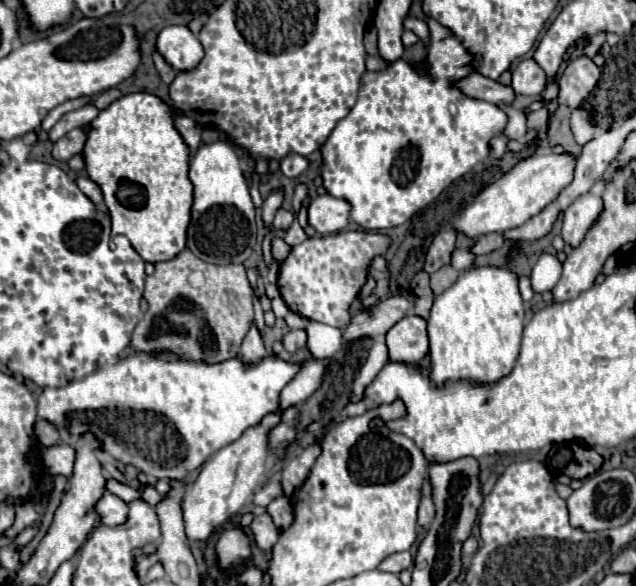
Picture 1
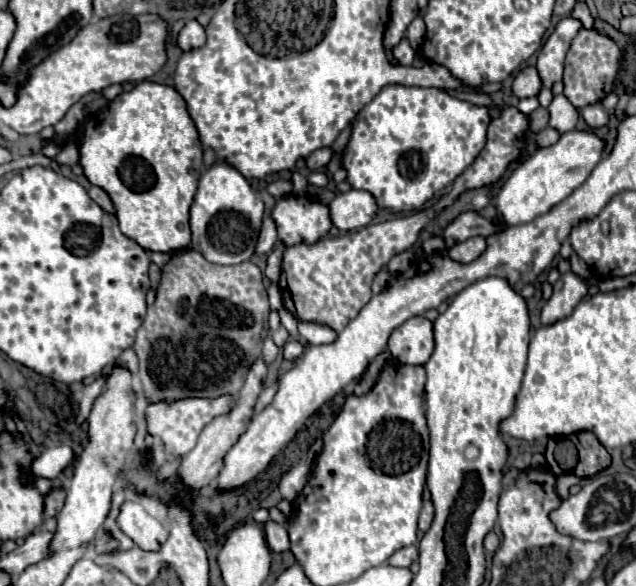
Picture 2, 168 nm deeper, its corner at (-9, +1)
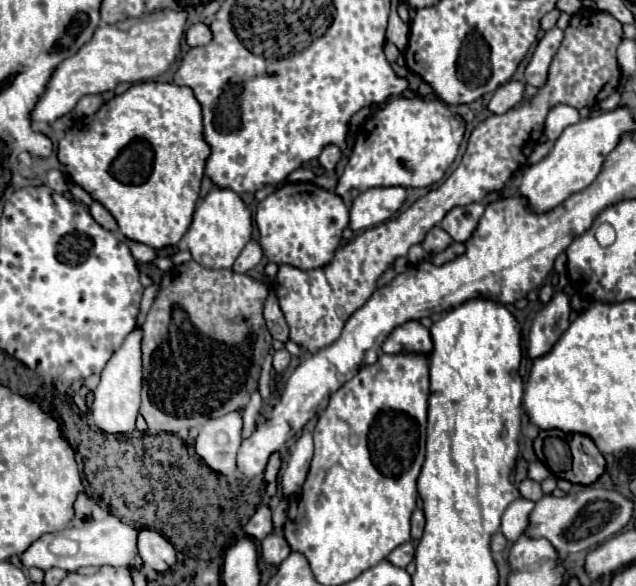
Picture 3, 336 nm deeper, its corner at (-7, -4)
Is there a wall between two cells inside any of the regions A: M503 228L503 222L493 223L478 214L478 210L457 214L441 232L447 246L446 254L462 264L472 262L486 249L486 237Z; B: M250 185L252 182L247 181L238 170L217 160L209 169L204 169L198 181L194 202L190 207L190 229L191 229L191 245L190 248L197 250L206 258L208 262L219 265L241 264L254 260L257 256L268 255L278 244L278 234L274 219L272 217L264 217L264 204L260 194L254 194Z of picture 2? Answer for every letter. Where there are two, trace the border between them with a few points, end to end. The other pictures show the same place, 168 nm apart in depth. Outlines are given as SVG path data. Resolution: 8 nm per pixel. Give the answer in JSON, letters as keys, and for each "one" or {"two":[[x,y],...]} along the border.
{"A":{"two":[[485,237],[483,235],[473,235],[447,248]]},"B":{"two":[[264,217],[254,246],[254,254],[256,256]]}}

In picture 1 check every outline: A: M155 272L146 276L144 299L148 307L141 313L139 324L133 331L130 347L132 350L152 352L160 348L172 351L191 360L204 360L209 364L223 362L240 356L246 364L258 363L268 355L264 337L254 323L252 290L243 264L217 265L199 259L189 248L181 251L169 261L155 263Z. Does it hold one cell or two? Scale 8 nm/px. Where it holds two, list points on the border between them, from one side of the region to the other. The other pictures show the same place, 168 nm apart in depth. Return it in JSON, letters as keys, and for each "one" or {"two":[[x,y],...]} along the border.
{"A":{"two":[[253,323],[244,334],[238,355]]}}

